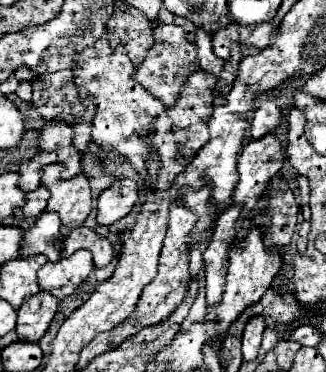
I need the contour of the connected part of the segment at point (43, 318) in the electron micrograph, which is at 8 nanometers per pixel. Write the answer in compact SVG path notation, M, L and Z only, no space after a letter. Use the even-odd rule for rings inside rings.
M39 291L23 301L19 307L19 319L17 319L17 337L21 341L33 341L37 343L49 329L49 323L53 321L57 313L57 297L51 297L47 291Z

